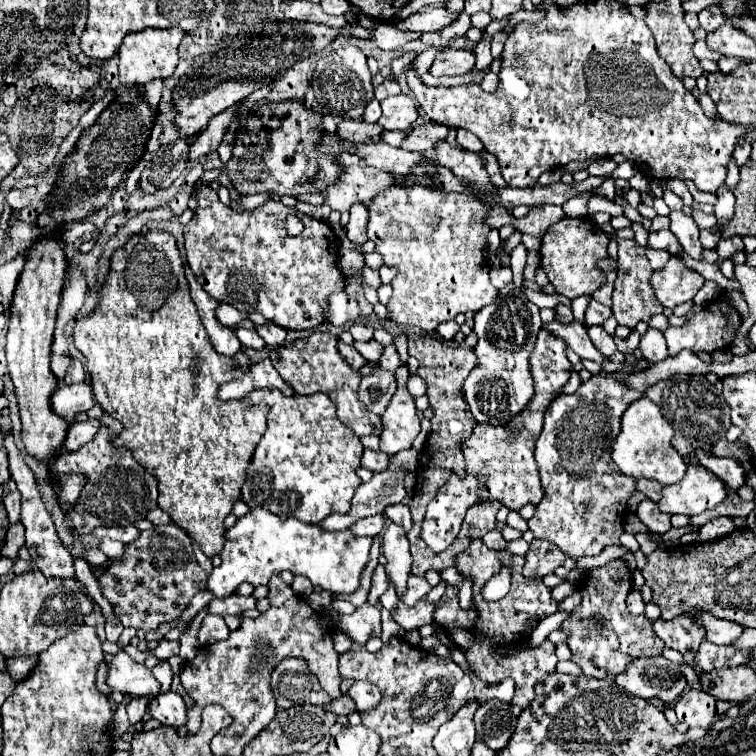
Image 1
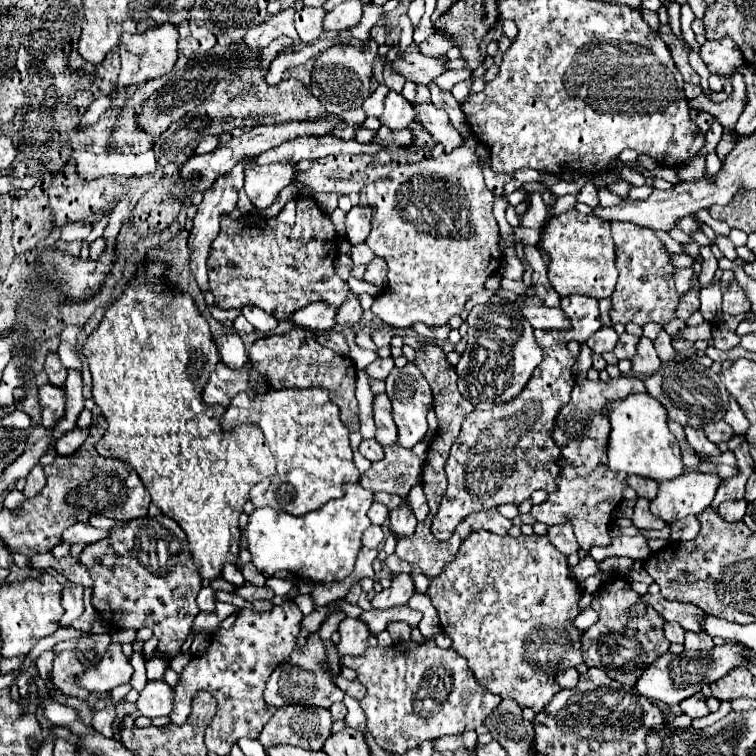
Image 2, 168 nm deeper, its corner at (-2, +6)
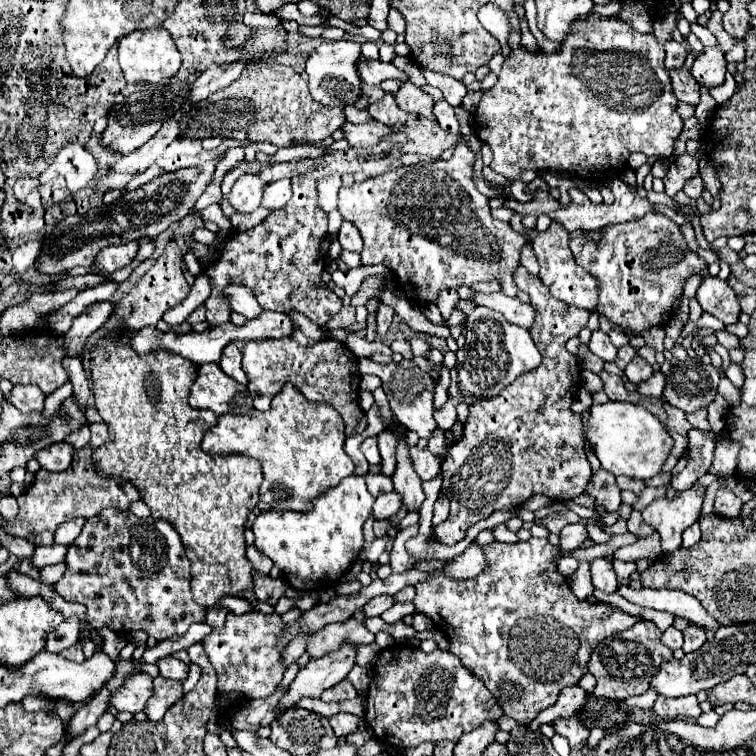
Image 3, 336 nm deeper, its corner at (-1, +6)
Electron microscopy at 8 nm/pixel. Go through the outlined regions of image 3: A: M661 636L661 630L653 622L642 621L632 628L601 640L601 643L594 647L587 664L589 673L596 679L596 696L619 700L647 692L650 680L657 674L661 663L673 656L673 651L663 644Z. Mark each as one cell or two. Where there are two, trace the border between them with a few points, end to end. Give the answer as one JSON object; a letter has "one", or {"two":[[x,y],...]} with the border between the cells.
{"A":"one"}

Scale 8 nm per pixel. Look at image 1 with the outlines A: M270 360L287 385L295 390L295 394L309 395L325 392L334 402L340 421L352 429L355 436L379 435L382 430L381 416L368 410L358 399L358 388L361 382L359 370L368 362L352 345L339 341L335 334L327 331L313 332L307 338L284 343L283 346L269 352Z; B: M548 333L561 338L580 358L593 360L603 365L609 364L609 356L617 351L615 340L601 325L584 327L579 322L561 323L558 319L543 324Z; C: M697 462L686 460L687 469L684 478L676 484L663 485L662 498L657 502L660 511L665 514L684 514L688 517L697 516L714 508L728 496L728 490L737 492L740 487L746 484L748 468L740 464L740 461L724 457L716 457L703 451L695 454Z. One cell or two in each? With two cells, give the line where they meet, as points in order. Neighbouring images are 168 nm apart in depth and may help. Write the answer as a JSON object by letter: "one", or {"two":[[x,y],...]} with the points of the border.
{"A":{"two":[[339,341],[338,350],[348,363],[358,371]]},"B":{"two":[[587,327],[586,331],[589,340],[607,357]]},"C":{"two":[[697,461],[715,473],[729,489]]}}

